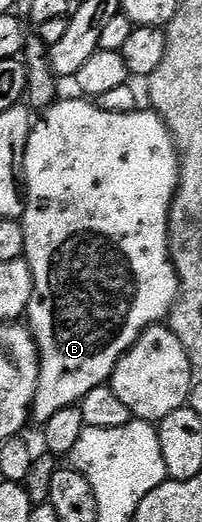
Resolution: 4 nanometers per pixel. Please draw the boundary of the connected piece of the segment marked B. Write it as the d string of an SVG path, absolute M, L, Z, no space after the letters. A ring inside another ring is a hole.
M75 98L76 100L57 99L55 104L51 104L49 108L43 109L39 113L38 119L32 125L32 133L28 139L26 146L26 154L24 155L24 182L26 185L26 203L24 205L24 214L22 223L24 233L26 234L26 246L24 247L23 259L28 261L30 266L30 274L32 275L32 297L28 303L26 313L26 323L32 330L32 337L36 339L36 345L40 351L40 377L38 378L38 390L34 394L34 402L32 403L33 421L37 420L37 425L42 426L50 418L54 418L54 414L63 408L71 408L79 405L80 399L86 394L90 394L90 390L94 390L98 386L108 384L112 378L112 372L116 368L116 364L127 354L134 346L134 342L140 337L147 328L152 327L169 319L172 308L176 305L176 300L180 297L180 279L176 273L176 267L172 265L172 255L168 249L168 207L172 205L172 199L176 196L176 188L180 185L180 158L176 154L176 144L172 140L170 130L164 125L164 119L154 110L137 110L134 112L111 112L110 110L102 110L91 99Z

